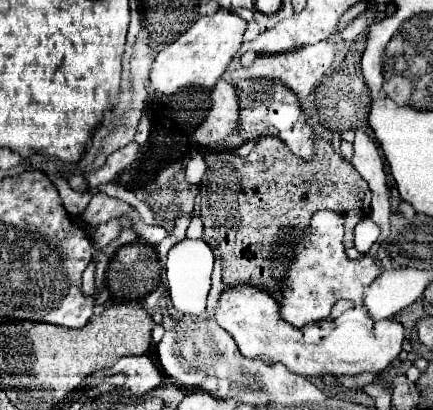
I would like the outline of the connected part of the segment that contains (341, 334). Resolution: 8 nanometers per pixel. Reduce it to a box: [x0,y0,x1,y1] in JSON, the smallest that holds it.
[217,285,403,377]

